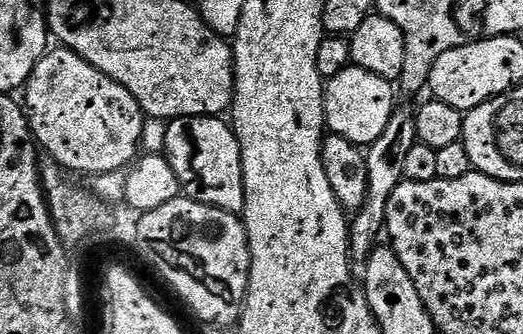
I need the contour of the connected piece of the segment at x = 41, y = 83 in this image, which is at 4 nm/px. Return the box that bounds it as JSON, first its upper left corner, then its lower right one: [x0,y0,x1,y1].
[23,48,147,176]

